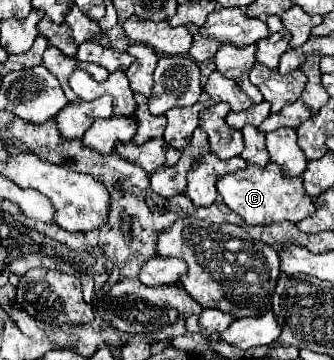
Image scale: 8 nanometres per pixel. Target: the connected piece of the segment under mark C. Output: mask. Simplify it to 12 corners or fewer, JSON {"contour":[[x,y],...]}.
{"contour":[[277,164],[217,180],[245,224],[313,216],[301,178]]}

